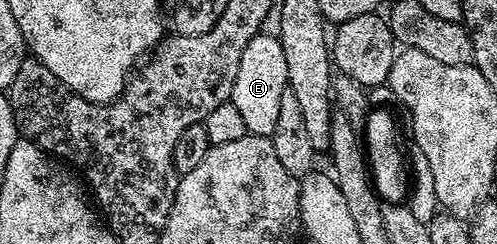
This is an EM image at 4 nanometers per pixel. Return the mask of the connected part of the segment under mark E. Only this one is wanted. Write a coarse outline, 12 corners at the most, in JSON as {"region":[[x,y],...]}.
{"region":[[273,34],[251,38],[231,103],[248,135],[272,137],[288,83]]}

